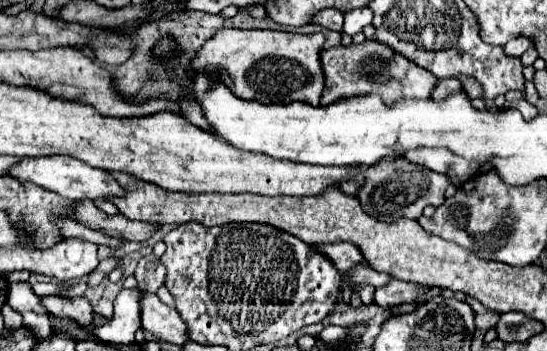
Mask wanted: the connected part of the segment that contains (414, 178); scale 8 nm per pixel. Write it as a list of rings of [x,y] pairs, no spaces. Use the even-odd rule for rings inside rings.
[[[404,157],[384,159],[372,167],[364,169],[364,187],[358,193],[358,201],[364,209],[364,213],[392,223],[400,217],[408,219],[420,219],[426,205],[442,205],[444,203],[444,191],[450,183],[446,173],[436,173],[424,165],[416,165],[410,161],[404,161]]]

